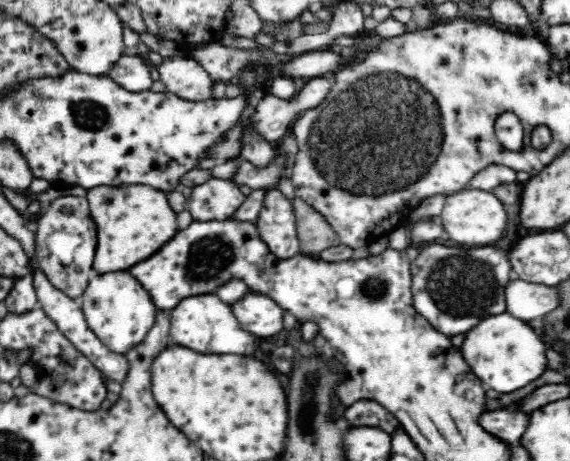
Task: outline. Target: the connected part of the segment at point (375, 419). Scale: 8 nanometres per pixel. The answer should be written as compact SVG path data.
M364 397L346 407L342 418L347 427L377 426L390 434L399 424L398 419L382 404Z

